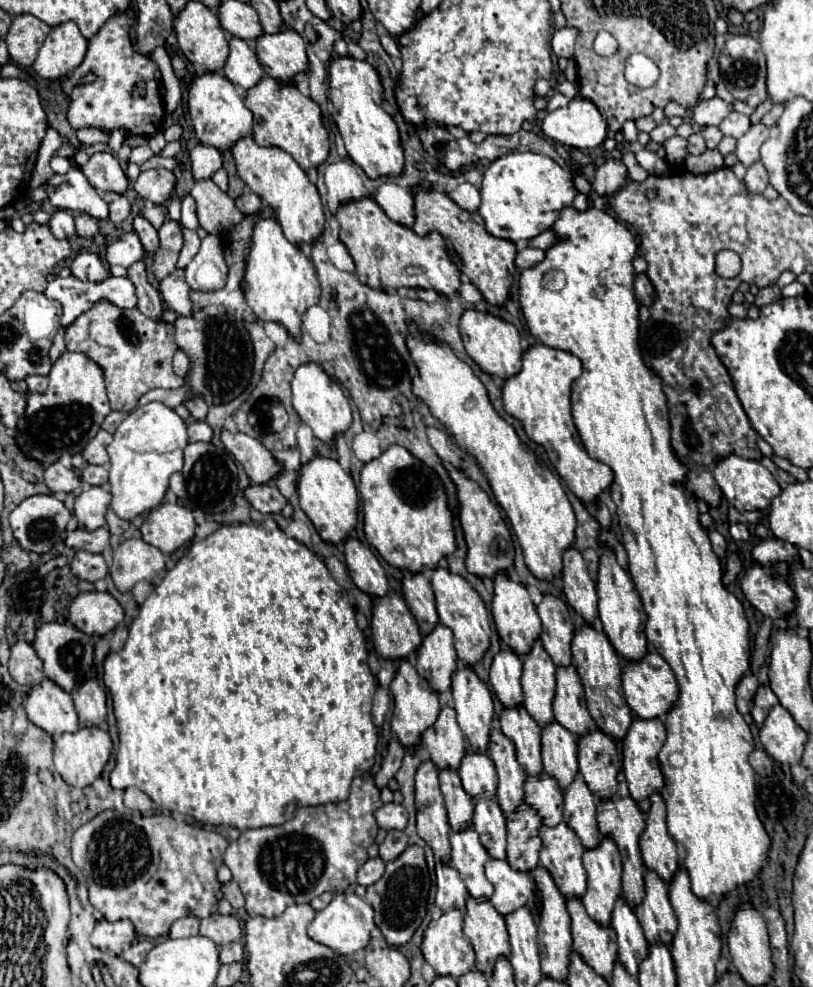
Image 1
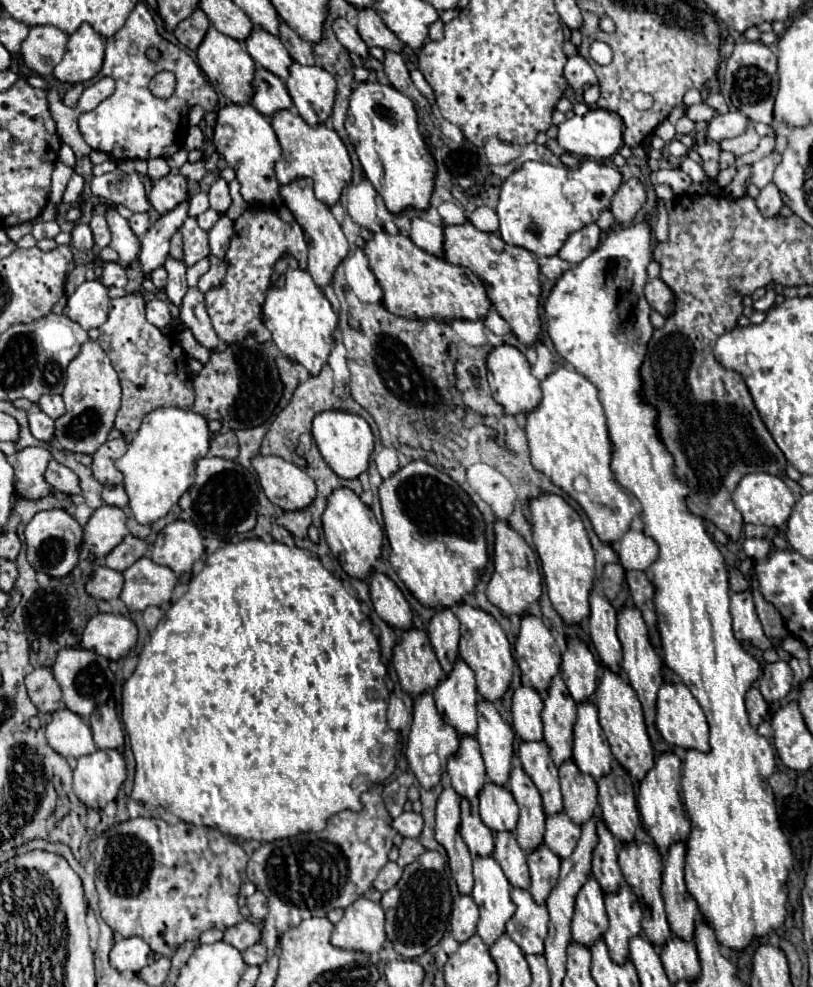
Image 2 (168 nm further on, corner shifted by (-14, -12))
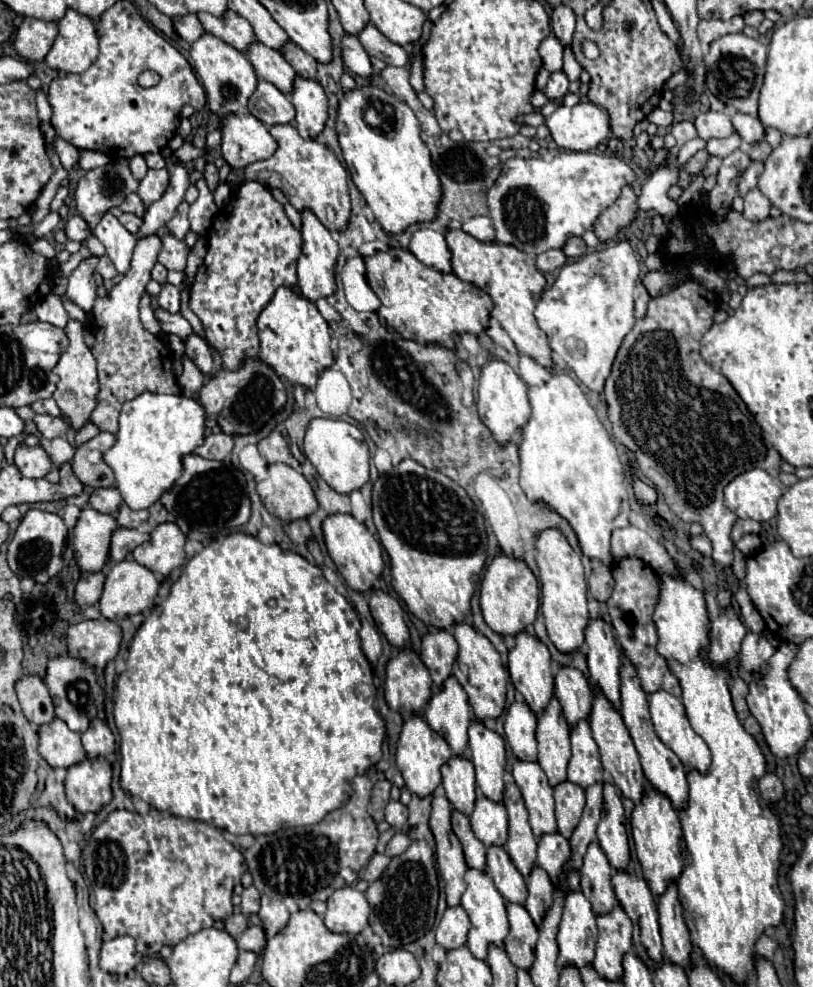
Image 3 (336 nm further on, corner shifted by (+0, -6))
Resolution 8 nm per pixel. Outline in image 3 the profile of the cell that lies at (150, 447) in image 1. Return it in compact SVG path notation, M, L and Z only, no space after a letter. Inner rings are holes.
M144 392L122 406L116 444L104 452L104 462L114 470L116 488L128 508L150 508L178 480L182 454L194 452L204 440L204 420L202 406L188 396Z

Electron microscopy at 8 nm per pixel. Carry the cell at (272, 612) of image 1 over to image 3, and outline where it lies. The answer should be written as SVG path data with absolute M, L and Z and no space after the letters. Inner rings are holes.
M236 532L236 534L230 534L226 536L224 540L220 542L212 542L208 544L202 552L198 552L194 558L190 558L190 562L184 566L180 578L172 584L170 588L170 594L168 598L155 607L151 614L146 617L144 624L138 628L132 644L130 644L130 654L128 654L128 660L126 660L126 672L122 672L118 676L118 682L116 682L115 698L113 700L113 716L116 728L120 732L120 754L122 754L122 776L120 776L120 788L130 792L132 796L138 796L142 798L144 802L148 802L150 806L154 806L156 810L162 810L162 812L170 812L174 816L182 816L182 818L192 818L192 820L202 820L202 822L208 822L216 828L222 828L222 830L228 830L230 834L252 834L252 836L258 836L258 834L274 834L278 832L280 828L286 828L286 826L308 826L308 824L318 824L328 812L336 810L342 806L342 802L346 802L350 796L352 796L352 778L354 776L362 776L370 770L370 766L374 766L380 758L382 758L382 740L384 740L384 734L386 734L386 728L384 728L384 720L380 718L380 714L374 709L374 700L372 697L375 694L373 685L373 672L370 668L370 662L368 658L364 656L362 652L362 644L360 644L360 636L358 636L358 630L360 630L360 620L356 616L356 610L348 604L348 600L338 594L334 590L334 586L330 586L324 576L322 576L322 570L314 564L310 564L304 556L296 554L296 552L290 552L290 550L282 550L278 544L262 544L258 542L254 536L250 534L242 534L242 532ZM274 598L276 600L276 606L270 608L266 602Z

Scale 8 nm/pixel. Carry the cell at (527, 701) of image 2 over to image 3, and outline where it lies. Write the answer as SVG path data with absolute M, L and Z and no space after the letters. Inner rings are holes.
M520 696L506 710L504 732L508 744L512 746L512 752L518 758L536 760L536 714Z

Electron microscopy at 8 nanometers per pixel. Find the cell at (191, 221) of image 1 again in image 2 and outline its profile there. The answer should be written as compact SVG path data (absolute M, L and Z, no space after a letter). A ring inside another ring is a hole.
M206 210L204 214L200 214L198 216L198 224L200 224L200 228L202 230L210 230L214 224L216 224L216 220L220 218L220 212L216 212L216 210Z

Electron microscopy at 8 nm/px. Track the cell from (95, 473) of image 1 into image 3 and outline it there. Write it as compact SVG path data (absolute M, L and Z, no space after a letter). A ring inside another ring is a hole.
M96 488L90 494L90 506L102 514L114 514L122 502L122 496L116 488Z

